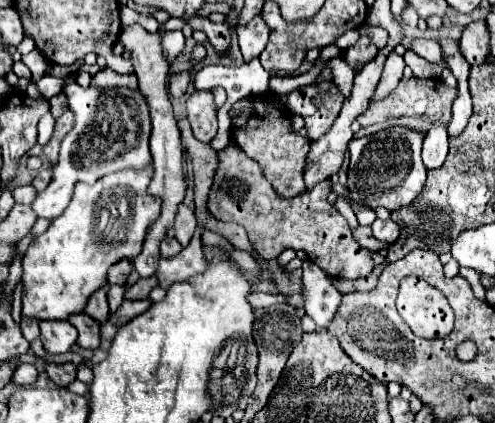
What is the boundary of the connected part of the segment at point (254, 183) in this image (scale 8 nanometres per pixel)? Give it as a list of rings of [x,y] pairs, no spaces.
[[[225,148],[219,152],[219,170],[217,170],[217,196],[219,208],[217,220],[241,224],[247,234],[253,250],[263,258],[277,258],[285,248],[305,250],[309,260],[313,260],[323,272],[337,278],[357,280],[373,270],[373,252],[369,248],[361,248],[349,230],[347,220],[329,204],[327,196],[331,192],[331,182],[323,180],[313,190],[295,196],[281,198],[273,186],[265,180],[259,164],[245,156],[241,148]]]

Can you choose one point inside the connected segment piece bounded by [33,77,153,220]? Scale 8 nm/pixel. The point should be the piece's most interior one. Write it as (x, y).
(112, 126)

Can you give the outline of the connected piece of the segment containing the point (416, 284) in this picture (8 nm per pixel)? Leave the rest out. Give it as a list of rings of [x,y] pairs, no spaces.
[[[417,276],[401,280],[397,310],[421,338],[445,338],[453,330],[453,310],[447,298]]]

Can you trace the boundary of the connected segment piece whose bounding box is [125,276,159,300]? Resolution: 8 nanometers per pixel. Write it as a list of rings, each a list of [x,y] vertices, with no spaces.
[[[151,276],[151,278],[147,278],[147,280],[139,280],[127,294],[125,294],[125,298],[129,298],[129,300],[145,300],[147,296],[149,296],[149,292],[153,290],[153,288],[157,288],[159,286],[159,280],[157,280],[157,276]]]

